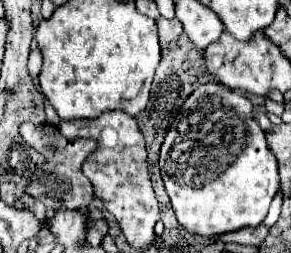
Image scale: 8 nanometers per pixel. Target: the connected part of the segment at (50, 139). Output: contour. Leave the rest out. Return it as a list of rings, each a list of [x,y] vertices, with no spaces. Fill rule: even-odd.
[[[23,123],[21,125],[21,137],[27,145],[37,149],[45,157],[45,165],[33,173],[31,183],[25,187],[25,193],[31,195],[35,201],[43,203],[47,211],[55,209],[87,209],[91,199],[93,199],[93,189],[91,181],[81,173],[81,163],[97,149],[95,139],[65,139],[57,127],[43,123],[43,125],[33,125],[33,123]]]

